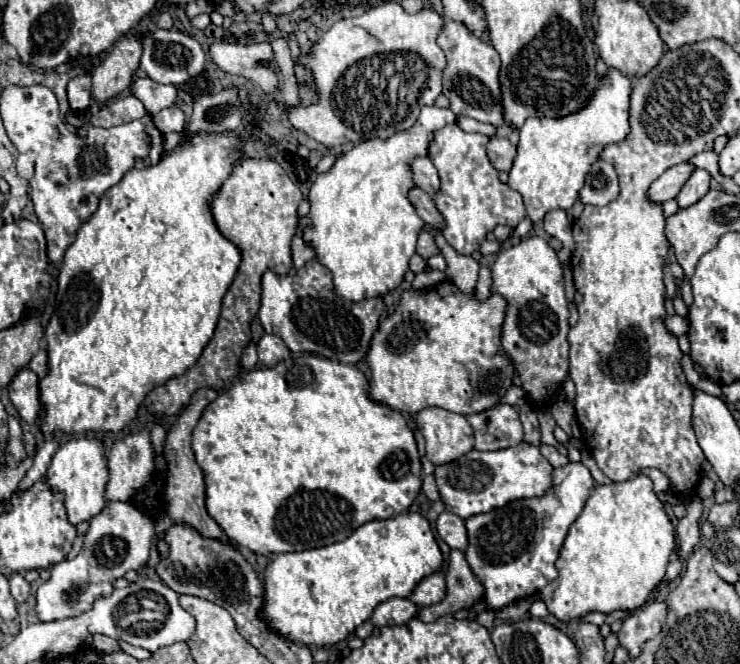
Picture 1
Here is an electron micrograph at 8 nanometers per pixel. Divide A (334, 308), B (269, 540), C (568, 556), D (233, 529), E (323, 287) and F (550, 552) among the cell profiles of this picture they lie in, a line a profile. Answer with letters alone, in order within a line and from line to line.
A E
B D
C
F

